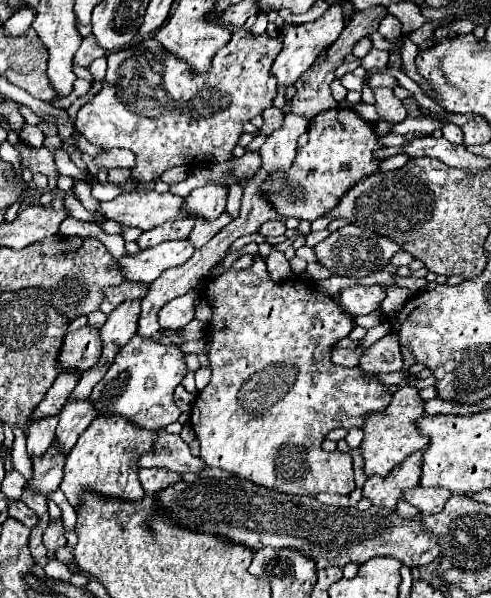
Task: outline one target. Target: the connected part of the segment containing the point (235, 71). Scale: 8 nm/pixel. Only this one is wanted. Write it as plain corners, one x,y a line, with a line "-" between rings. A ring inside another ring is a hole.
237,28
231,42
213,56
209,74
197,74
191,68
183,70
185,62
167,52
155,38
147,38
137,46
125,46
107,54
107,76
103,88
77,112
75,128
95,146
127,148
135,152
137,164
131,170
131,180
139,184
157,180
173,166
225,162
231,158
229,150
237,146
237,140
243,134
243,122
259,116
277,96
277,80
273,80
269,68
281,48
283,44
277,38
269,38
267,34
255,36
247,28

